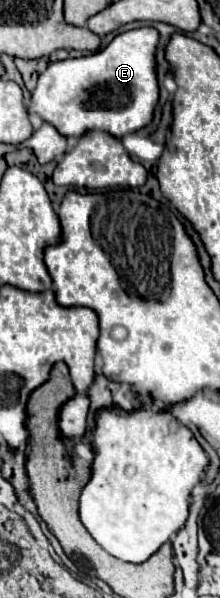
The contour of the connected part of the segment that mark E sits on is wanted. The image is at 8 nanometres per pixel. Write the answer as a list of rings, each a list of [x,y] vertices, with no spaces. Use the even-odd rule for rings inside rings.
[[[145,26],[115,36],[107,48],[91,56],[51,62],[37,80],[37,86],[31,94],[29,112],[37,114],[43,122],[55,126],[59,134],[65,138],[69,136],[81,138],[89,130],[101,130],[115,138],[123,138],[127,134],[145,128],[147,124],[151,124],[155,106],[159,102],[159,82],[157,82],[157,62],[155,62],[157,44],[159,44],[159,32],[151,26]]]

